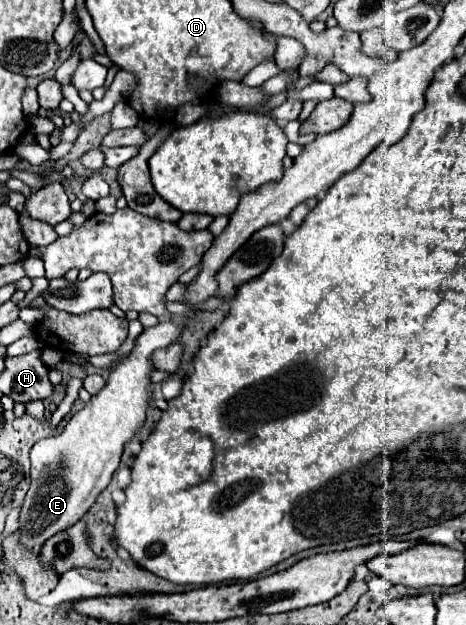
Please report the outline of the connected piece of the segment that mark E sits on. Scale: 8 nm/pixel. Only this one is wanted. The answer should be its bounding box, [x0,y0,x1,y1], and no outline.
[18,316,182,554]

